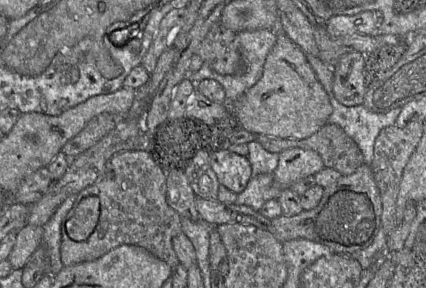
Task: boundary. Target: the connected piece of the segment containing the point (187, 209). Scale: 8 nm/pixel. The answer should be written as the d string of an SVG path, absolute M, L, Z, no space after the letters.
M172 169L166 171L167 202L180 217L193 221L200 219L195 206L196 196L187 180L184 170Z

